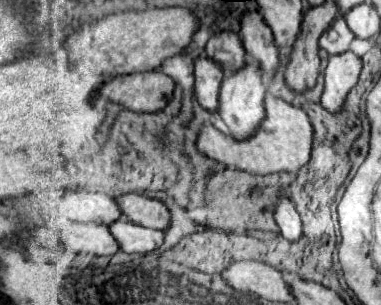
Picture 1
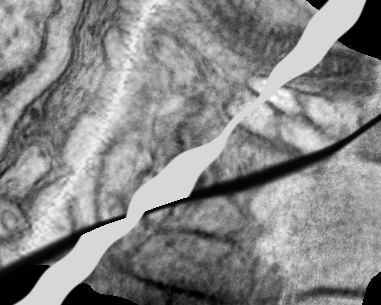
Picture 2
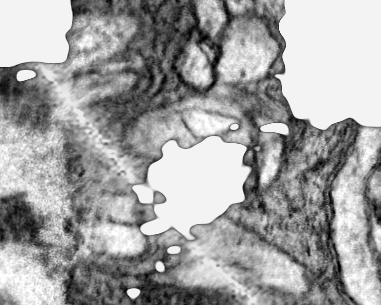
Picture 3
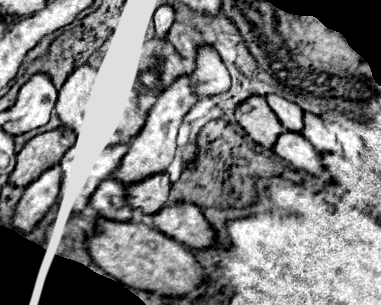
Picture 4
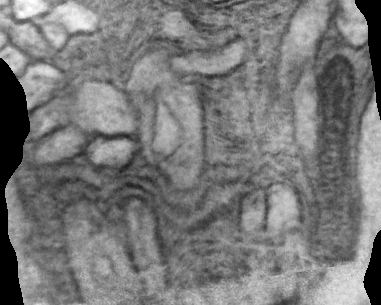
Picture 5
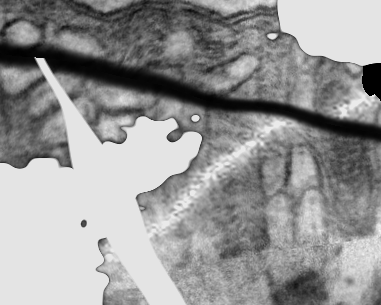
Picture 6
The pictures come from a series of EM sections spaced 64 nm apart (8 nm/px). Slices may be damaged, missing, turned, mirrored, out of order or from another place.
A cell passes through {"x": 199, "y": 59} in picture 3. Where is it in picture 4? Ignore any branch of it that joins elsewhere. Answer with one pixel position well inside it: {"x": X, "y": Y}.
{"x": 149, "y": 195}

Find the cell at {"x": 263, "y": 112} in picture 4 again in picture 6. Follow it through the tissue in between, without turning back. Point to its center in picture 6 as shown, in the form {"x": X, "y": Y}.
{"x": 275, "y": 164}

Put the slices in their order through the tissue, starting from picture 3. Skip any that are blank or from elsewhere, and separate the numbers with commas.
3, 5, 6, 1, 2, 4

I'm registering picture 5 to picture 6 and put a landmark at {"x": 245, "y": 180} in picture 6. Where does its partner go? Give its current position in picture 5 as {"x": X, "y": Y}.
{"x": 224, "y": 217}

